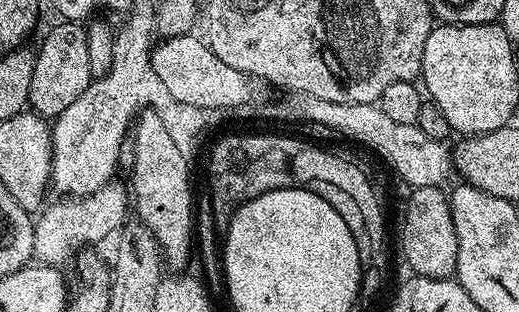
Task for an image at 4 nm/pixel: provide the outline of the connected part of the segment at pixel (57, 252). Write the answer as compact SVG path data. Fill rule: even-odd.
M111 180L98 190L82 197L63 197L51 202L33 221L34 242L32 257L37 263L48 267L63 267L83 248L94 246L96 242L113 236L124 226L127 214L130 214L130 194L127 185Z

